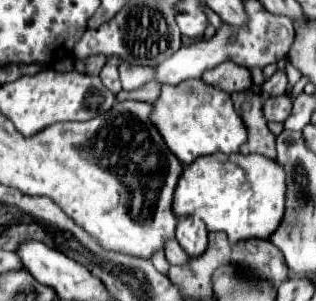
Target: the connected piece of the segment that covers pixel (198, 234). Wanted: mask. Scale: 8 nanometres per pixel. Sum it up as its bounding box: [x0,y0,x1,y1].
[176,217,208,257]

